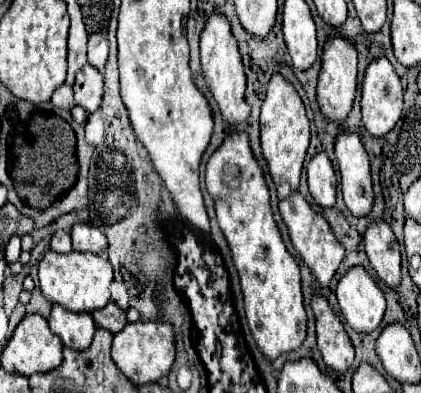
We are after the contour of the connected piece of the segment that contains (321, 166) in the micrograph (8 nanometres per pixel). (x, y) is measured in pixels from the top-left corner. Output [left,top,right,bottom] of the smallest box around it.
[307,153,335,207]

